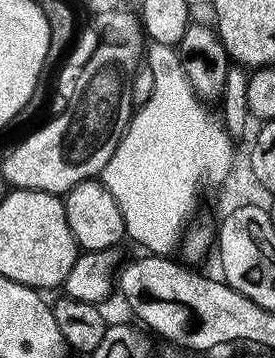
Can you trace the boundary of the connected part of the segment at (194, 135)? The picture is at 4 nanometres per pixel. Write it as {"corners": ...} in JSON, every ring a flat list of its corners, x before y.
{"corners":[[149,43,146,48,146,64,150,69,150,75,154,78,154,90,150,98,146,100,145,104,137,107,132,114,132,120,128,123,127,130,124,131,124,136,120,140,120,145,114,150,114,154,110,158,110,162,106,162,104,171,102,173,102,182,106,186,106,190,110,190,110,194,114,194,114,202,118,202,118,210,122,210,122,218,124,219,124,226,129,237,133,236,138,243,141,244,141,249,147,250,152,254,168,254,179,245,181,236,184,235,186,225,193,219,192,211,196,208,196,199,200,196,200,187,203,186,207,180,214,180,220,182,224,179,227,173,232,168,234,157,234,141,228,135,224,128,223,119,217,113,212,113,207,103,197,96,192,89,192,83,188,80,188,76,184,72,184,66,180,62,179,51,171,44,154,44]]}

